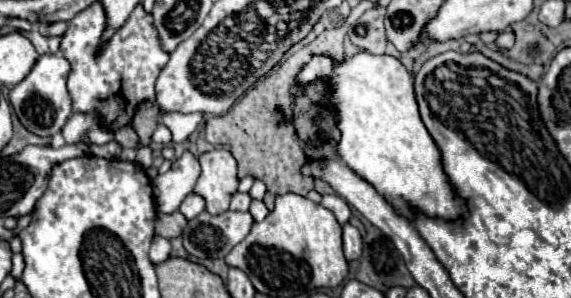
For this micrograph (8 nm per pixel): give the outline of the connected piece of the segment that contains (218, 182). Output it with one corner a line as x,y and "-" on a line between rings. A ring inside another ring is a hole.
216,149
200,155
202,175
194,187
194,193
206,201
206,211
210,215
220,215
228,211
230,197
238,189
236,159
228,149

